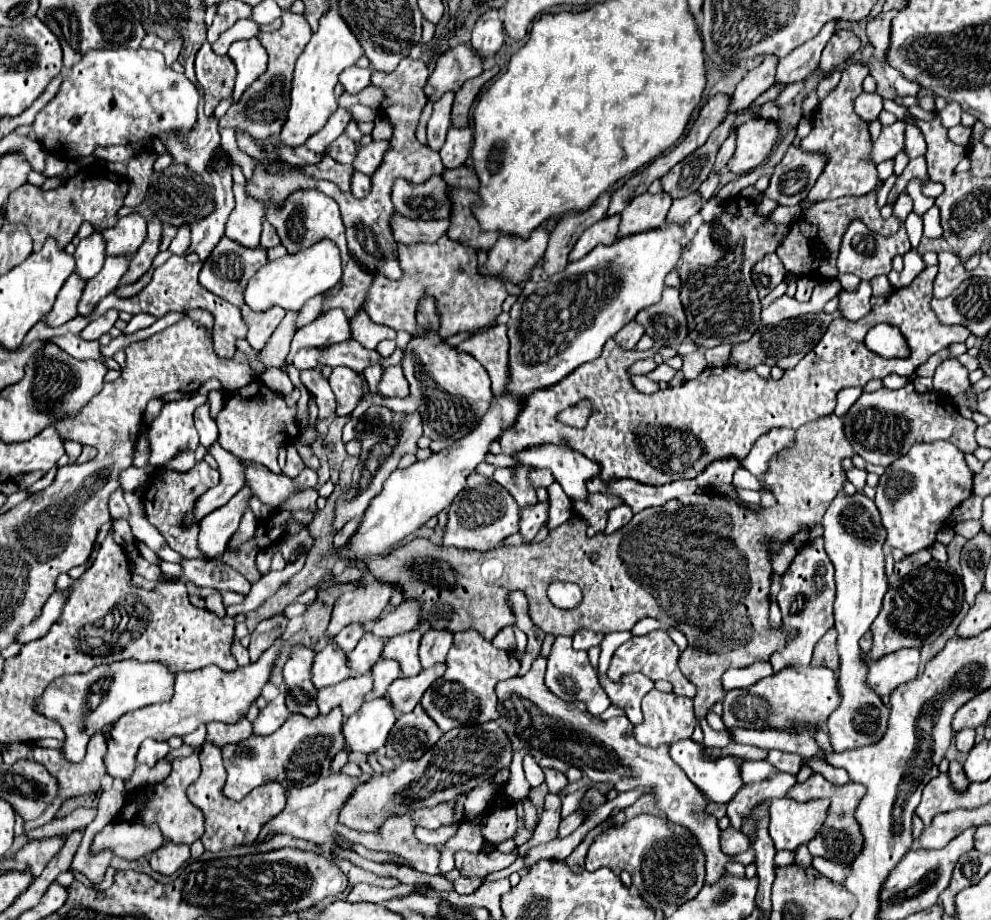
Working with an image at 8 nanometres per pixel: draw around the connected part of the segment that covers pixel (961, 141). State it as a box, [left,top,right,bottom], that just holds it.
[948,124,971,146]

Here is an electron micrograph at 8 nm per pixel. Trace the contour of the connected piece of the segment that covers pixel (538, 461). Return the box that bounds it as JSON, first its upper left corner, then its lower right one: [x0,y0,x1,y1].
[515,444,599,498]

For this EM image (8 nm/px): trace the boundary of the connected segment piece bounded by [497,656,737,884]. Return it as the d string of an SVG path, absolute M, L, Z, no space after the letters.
M539 656L523 678L511 678L497 684L497 710L501 714L499 726L507 732L513 750L531 754L535 760L541 756L559 758L579 768L593 782L613 782L617 792L637 786L651 786L655 790L657 806L667 814L667 818L689 828L699 840L699 846L707 856L707 882L713 884L719 880L725 872L725 864L737 858L729 858L721 852L721 830L717 828L717 820L703 812L709 802L697 790L697 786L693 786L687 774L669 758L669 746L645 748L633 738L633 724L625 716L605 722L589 714L583 702L569 704L551 694L543 684L545 662L547 660Z

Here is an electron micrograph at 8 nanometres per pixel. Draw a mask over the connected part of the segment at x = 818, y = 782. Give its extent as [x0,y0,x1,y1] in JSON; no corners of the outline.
[799,774,865,866]

